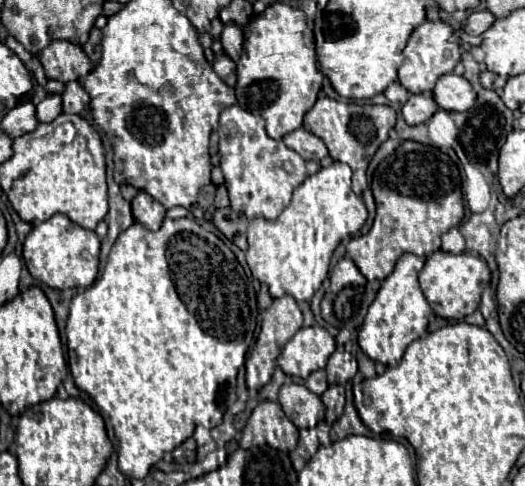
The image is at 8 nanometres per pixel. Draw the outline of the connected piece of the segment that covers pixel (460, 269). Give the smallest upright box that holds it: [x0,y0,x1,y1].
[419,250,491,320]

